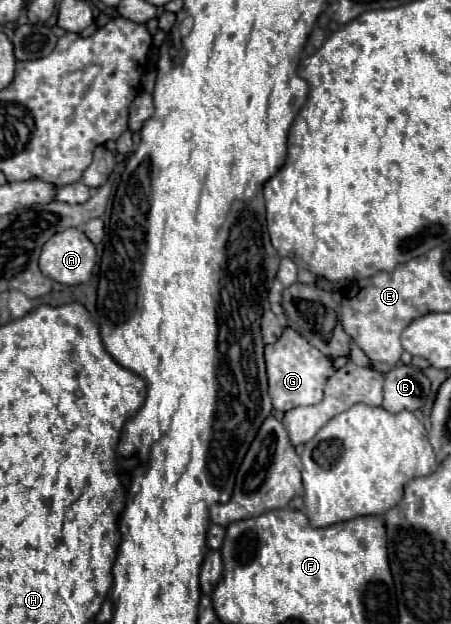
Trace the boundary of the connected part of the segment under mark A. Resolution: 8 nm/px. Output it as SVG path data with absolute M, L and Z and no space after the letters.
M65 229L43 245L39 267L61 285L87 283L95 267L95 245L81 229Z

